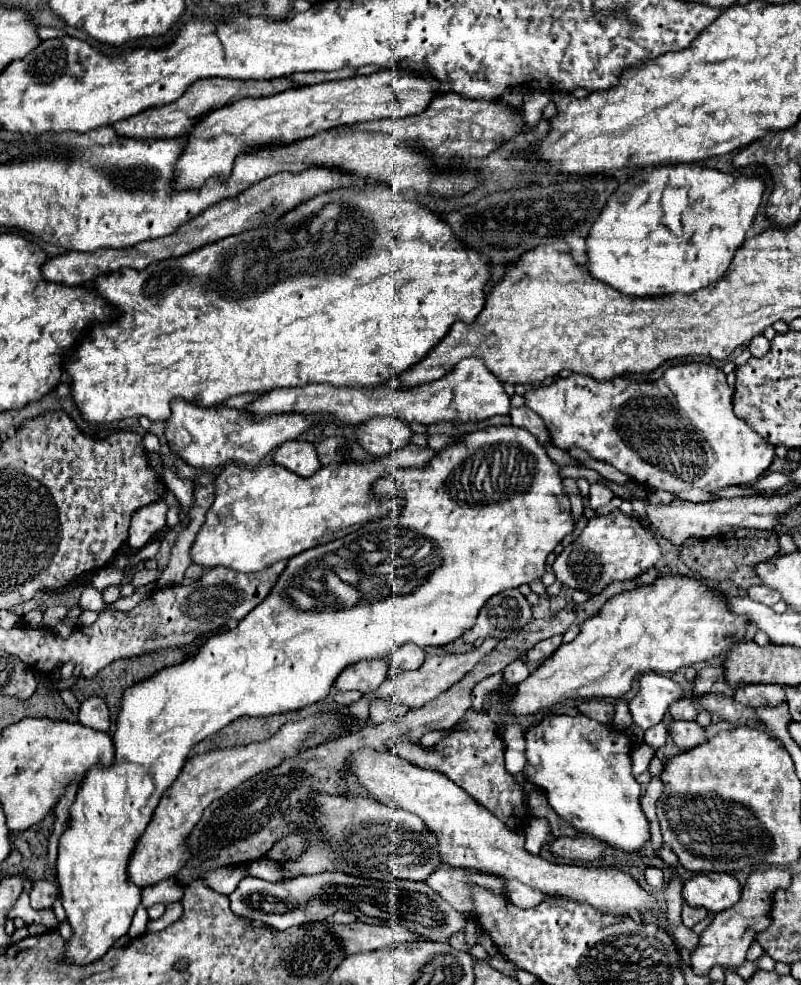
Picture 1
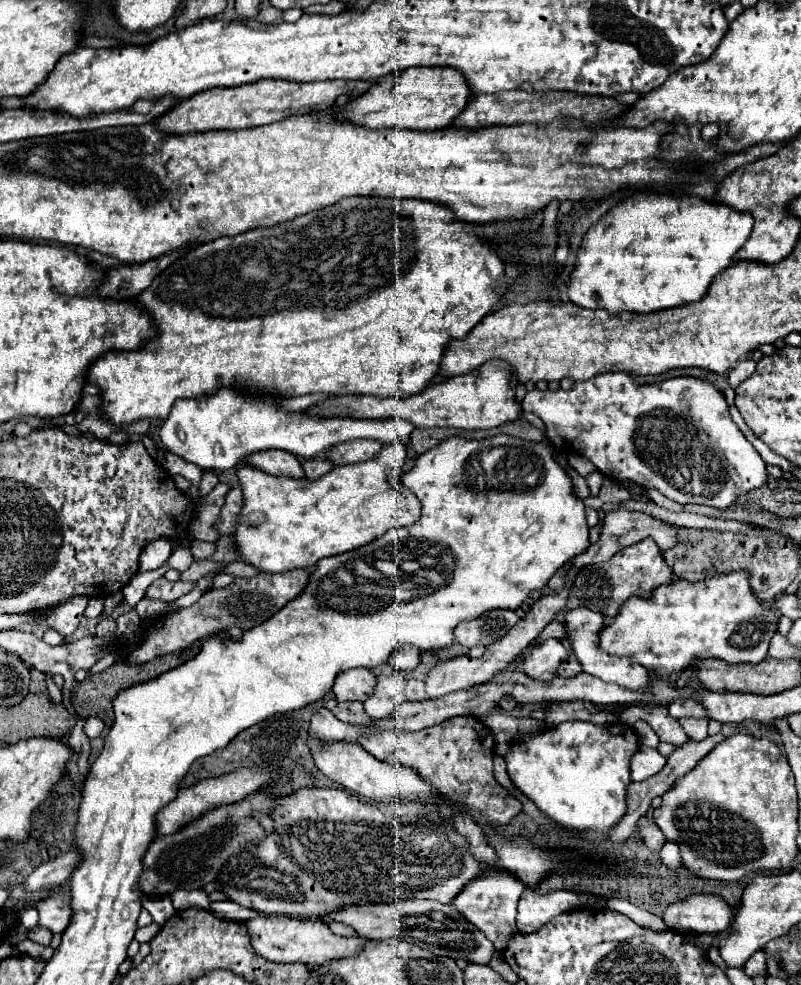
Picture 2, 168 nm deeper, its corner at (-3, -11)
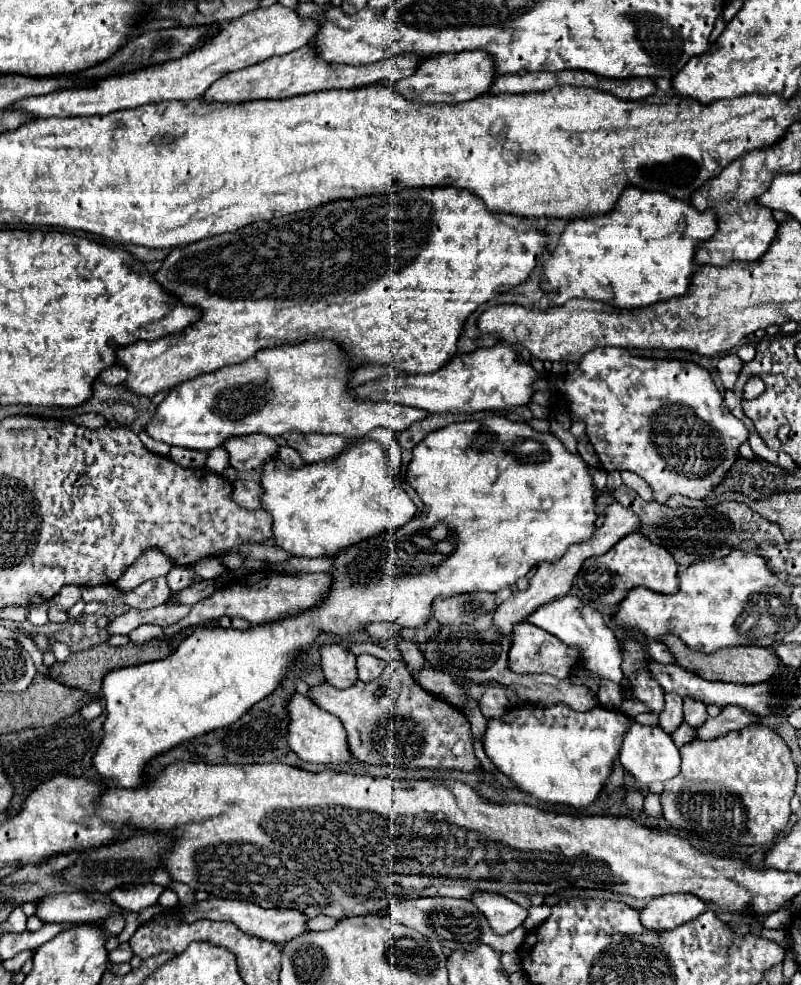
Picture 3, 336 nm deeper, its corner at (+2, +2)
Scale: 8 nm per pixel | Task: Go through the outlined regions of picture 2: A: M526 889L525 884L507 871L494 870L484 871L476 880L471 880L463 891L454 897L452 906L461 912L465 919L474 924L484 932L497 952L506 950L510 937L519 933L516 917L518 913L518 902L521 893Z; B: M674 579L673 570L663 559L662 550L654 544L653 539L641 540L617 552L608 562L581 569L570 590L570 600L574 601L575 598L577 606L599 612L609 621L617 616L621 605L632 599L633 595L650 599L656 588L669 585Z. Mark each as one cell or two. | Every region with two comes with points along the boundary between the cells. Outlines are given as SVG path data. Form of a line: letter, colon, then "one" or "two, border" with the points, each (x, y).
A: one
B: one

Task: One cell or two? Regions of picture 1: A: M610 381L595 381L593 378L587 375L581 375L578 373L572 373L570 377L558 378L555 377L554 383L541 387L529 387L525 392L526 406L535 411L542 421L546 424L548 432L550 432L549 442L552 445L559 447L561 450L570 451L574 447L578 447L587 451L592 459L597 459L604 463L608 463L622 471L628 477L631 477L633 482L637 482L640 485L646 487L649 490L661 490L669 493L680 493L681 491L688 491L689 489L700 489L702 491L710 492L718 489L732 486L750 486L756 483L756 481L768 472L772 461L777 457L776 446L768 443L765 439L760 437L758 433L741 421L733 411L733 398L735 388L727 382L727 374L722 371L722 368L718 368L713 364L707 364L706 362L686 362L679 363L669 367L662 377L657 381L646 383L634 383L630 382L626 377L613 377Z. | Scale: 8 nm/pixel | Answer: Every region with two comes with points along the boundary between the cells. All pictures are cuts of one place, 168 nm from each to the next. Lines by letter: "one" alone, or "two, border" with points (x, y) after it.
A: one

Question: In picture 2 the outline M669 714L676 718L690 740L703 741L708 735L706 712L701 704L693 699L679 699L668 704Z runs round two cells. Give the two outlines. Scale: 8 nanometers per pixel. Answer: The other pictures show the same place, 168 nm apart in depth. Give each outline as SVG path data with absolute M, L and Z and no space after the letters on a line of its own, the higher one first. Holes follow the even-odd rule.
M679 699L668 705L669 714L671 714L673 718L676 718L677 721L685 717L706 718L704 708L701 704L698 704L696 700Z
M685 717L678 720L690 740L703 741L708 735L708 723L706 718Z

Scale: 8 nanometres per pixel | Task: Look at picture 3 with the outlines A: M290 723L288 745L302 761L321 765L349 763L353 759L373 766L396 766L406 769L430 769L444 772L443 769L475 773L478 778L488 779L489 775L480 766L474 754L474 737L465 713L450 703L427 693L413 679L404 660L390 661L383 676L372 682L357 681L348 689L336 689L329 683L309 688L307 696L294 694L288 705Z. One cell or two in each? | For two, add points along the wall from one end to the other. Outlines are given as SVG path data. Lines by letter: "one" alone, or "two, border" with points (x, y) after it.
A: two, border (307, 696), (321, 708), (331, 712), (339, 719), (346, 731), (348, 747), (355, 758)

